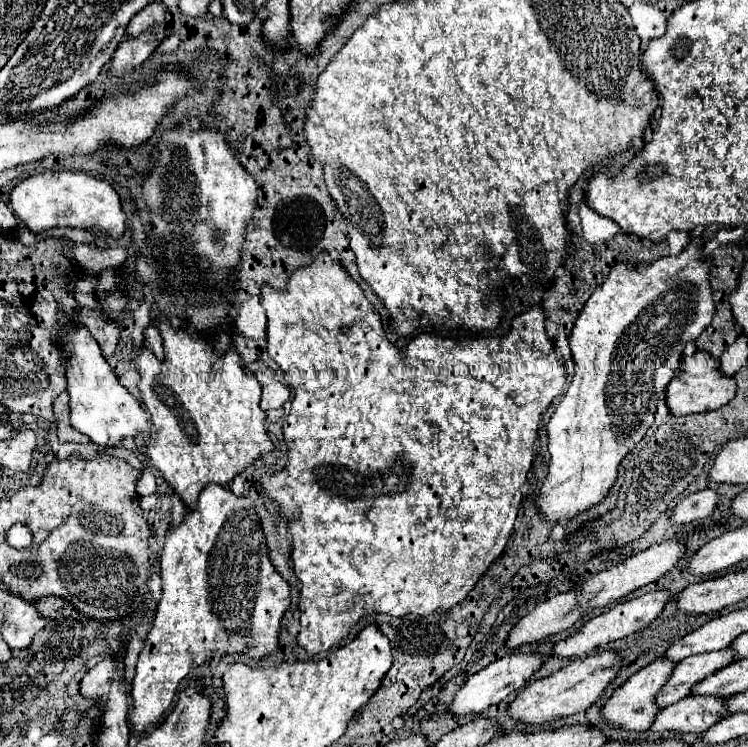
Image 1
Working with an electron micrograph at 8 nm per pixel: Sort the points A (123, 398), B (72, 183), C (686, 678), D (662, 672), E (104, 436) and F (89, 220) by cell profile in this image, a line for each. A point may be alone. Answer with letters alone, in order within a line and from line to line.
A E
B F
C
D

